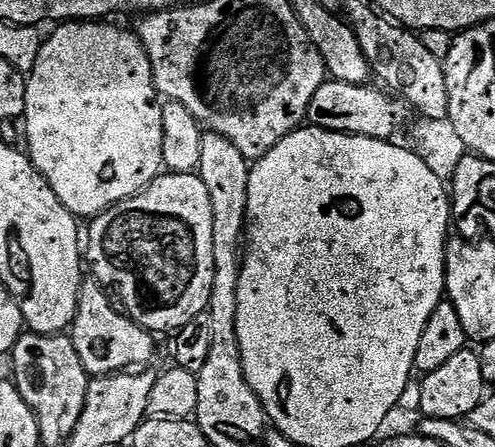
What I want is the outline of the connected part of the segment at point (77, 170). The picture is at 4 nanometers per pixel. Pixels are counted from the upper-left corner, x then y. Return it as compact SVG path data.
M68 21L57 26L58 29L51 37L43 40L39 57L36 59L35 67L28 73L26 82L26 141L30 144L28 156L30 161L38 168L40 175L56 191L60 203L68 212L73 213L79 219L93 219L99 217L105 209L111 209L116 203L126 201L130 197L141 193L143 189L150 186L163 172L162 152L164 151L164 123L162 122L162 105L160 94L154 85L152 75L152 63L144 51L142 41L137 32L126 29L117 29L114 23L103 23L102 21Z

